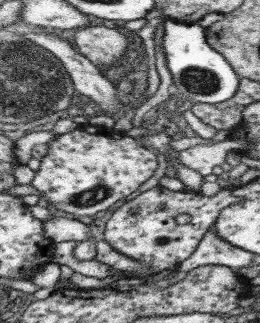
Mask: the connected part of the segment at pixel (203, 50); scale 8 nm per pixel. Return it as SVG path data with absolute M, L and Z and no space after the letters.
M165 19L161 36L161 52L172 77L172 87L189 103L221 104L233 97L240 77L231 69L225 58L207 45L202 27L197 22L186 23Z

